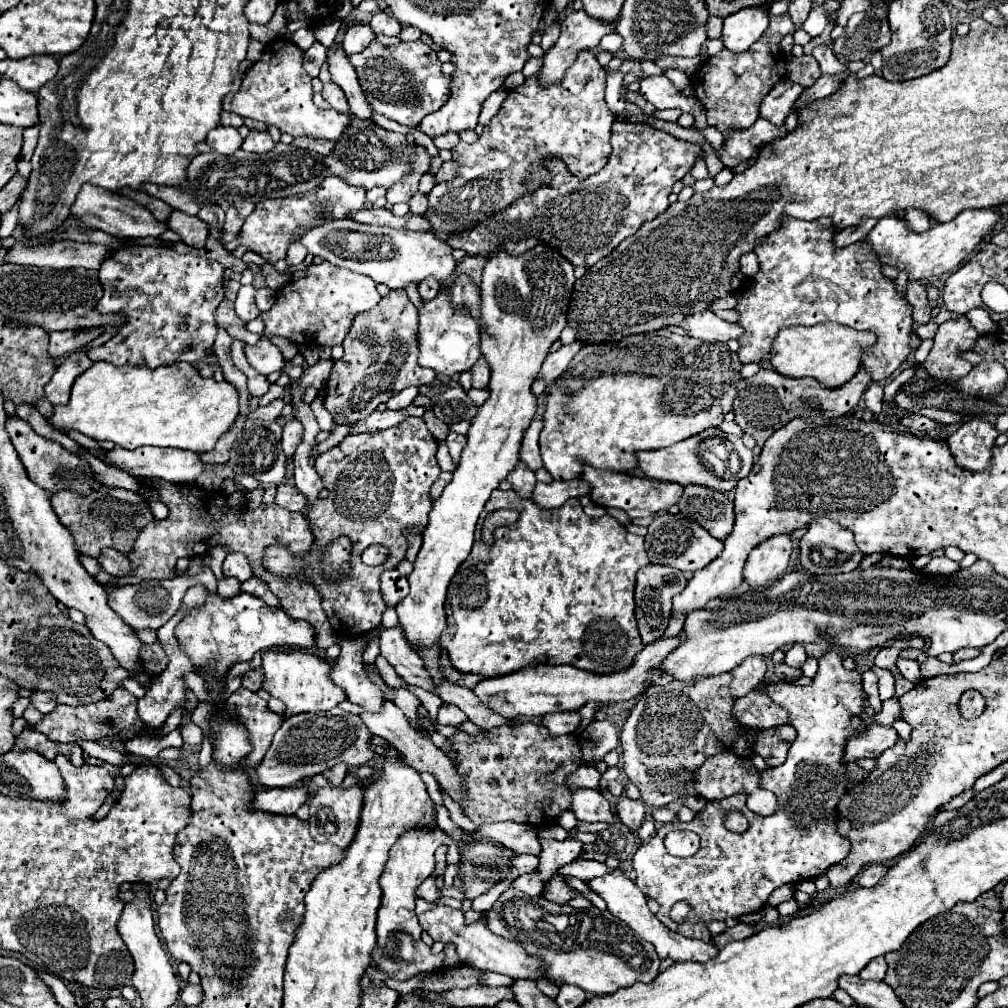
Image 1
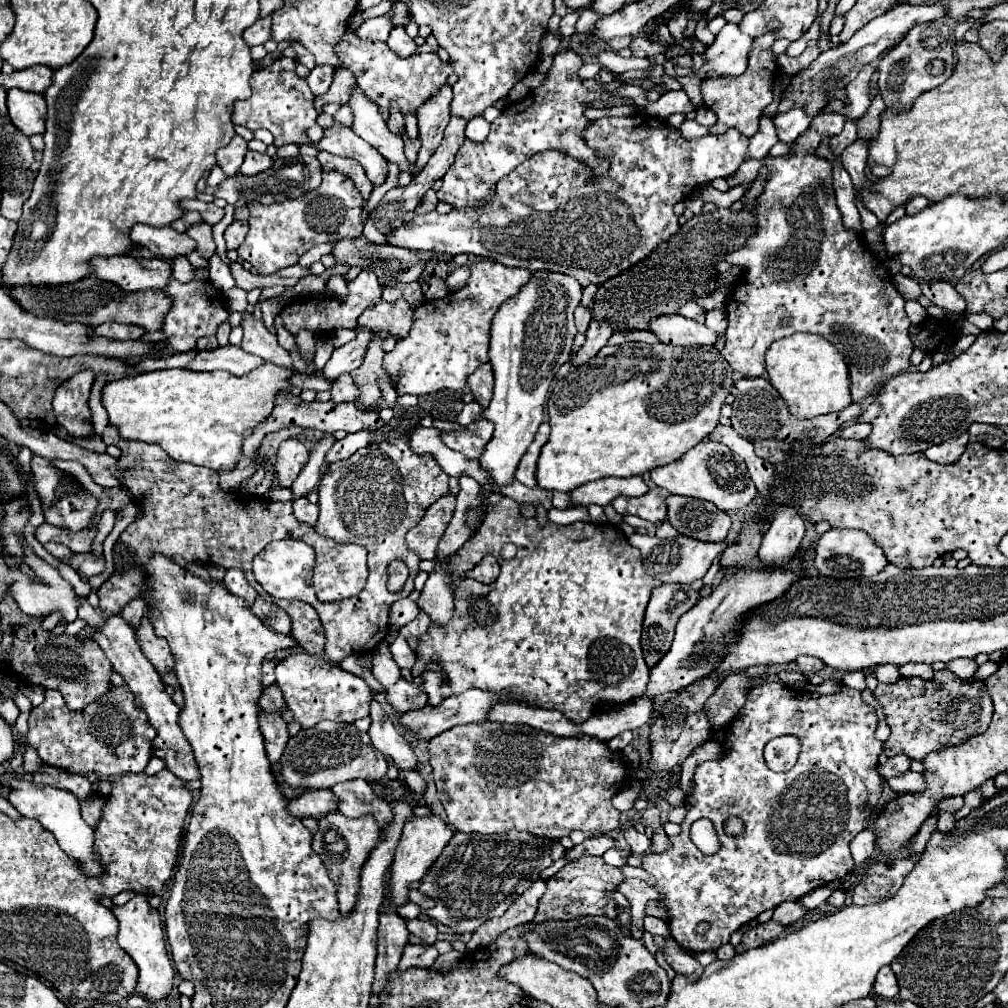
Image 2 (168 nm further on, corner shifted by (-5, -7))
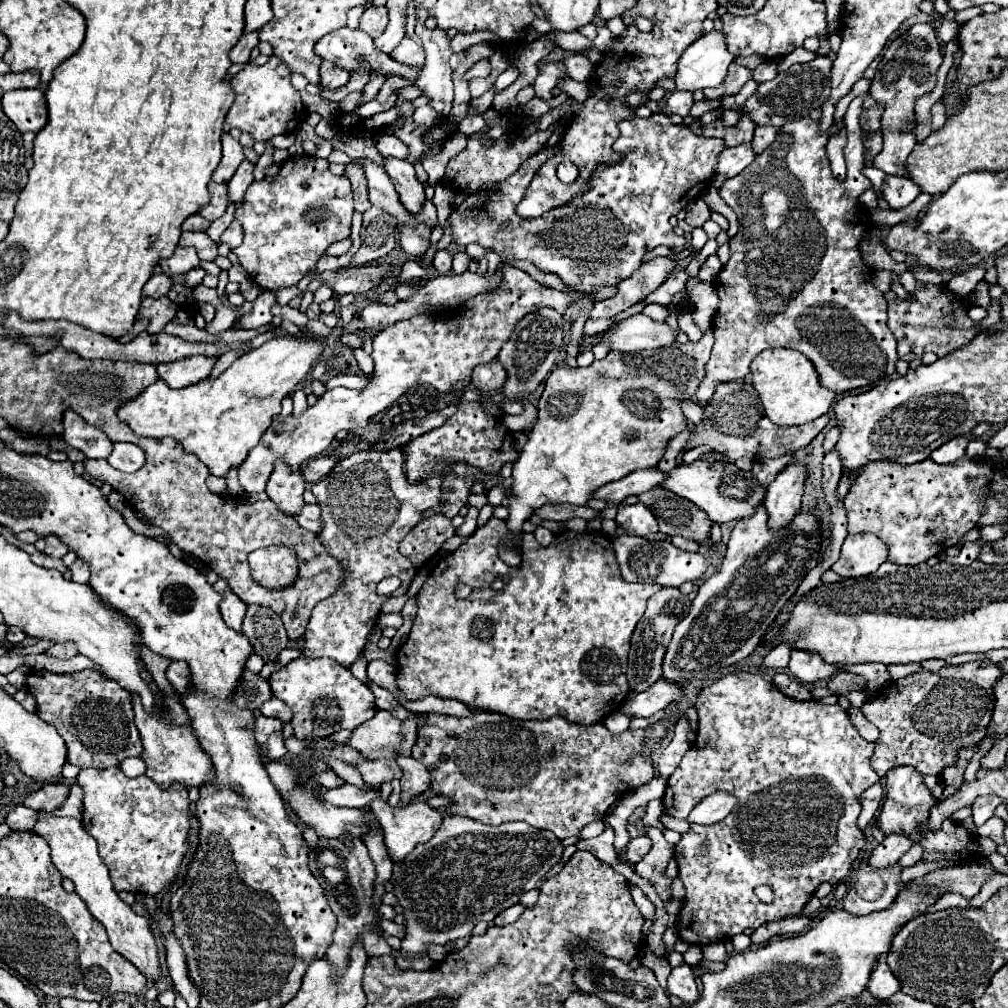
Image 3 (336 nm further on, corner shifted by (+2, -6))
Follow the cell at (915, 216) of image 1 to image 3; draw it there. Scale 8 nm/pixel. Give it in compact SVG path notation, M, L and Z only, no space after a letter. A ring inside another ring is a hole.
M886 175L884 183L882 183L882 195L892 209L902 209L902 207L910 205L920 193L922 191L916 187L916 183L912 183L912 179Z

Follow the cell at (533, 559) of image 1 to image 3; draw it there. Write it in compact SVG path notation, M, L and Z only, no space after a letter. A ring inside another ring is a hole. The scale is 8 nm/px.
M492 517L428 575L418 595L418 615L414 617L412 631L396 651L396 687L408 701L434 695L512 719L550 719L560 715L580 725L602 721L628 695L626 661L630 637L646 611L648 599L660 587L626 583L616 563L612 539L604 533L586 531L566 539L558 537L544 549L534 535L522 533L520 567L508 567L498 557L500 539L510 541L512 533L504 521ZM496 579L502 581L502 589L492 587ZM458 583L472 587L470 597L460 601L454 595Z

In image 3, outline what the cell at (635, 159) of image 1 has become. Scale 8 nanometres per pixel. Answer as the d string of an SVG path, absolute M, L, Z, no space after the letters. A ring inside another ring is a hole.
M664 113L652 115L648 119L634 117L634 119L622 121L618 129L620 129L620 137L614 143L614 149L622 153L622 159L614 163L612 167L602 165L590 181L590 191L574 197L570 203L556 207L538 219L520 219L514 213L514 209L516 209L516 203L522 201L524 191L530 185L530 177L548 157L552 157L558 151L558 147L544 149L542 153L532 155L528 163L522 163L514 175L510 175L498 185L496 191L472 193L464 203L452 209L450 223L452 223L454 243L456 245L478 243L482 247L490 247L506 261L528 259L540 271L554 273L566 285L584 289L588 293L594 293L606 285L616 285L622 279L630 277L640 267L642 257L658 245L666 245L670 249L682 247L686 239L674 233L668 219L676 215L678 211L686 209L688 203L698 197L698 191L704 189L704 181L710 181L714 177L716 159L720 151L724 149L724 143L720 139L704 139L700 135L694 135L684 123L676 125Z

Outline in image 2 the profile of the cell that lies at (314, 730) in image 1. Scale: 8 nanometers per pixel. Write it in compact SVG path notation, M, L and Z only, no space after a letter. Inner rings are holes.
M323 720L307 730L301 730L297 736L291 736L285 752L279 760L281 778L293 790L313 790L313 788L331 788L333 784L363 778L363 780L381 780L387 774L385 756L373 748L367 732L355 728L355 724L329 722Z

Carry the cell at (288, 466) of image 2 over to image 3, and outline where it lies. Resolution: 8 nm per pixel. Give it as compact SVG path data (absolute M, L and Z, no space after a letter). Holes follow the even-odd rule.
M276 461L274 471L266 485L266 493L268 499L276 503L280 513L288 517L296 517L296 513L300 513L300 507L304 507L304 499L302 499L304 489L306 483L302 479L302 473L292 471L284 461Z

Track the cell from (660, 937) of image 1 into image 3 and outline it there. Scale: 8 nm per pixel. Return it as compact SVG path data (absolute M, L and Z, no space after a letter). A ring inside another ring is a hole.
M680 965L678 969L672 969L672 973L668 975L668 991L670 995L676 995L688 1003L694 1003L696 997L700 997L690 965Z

